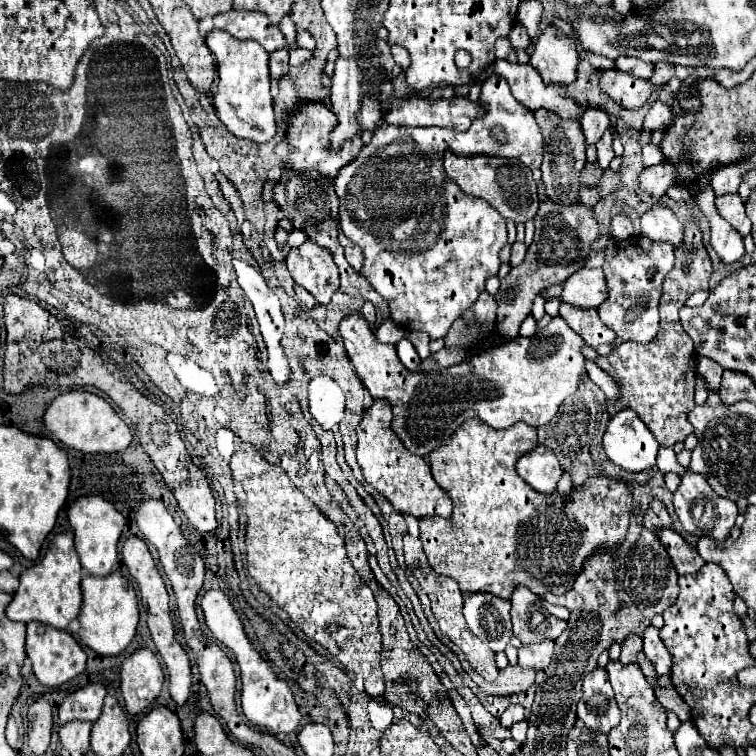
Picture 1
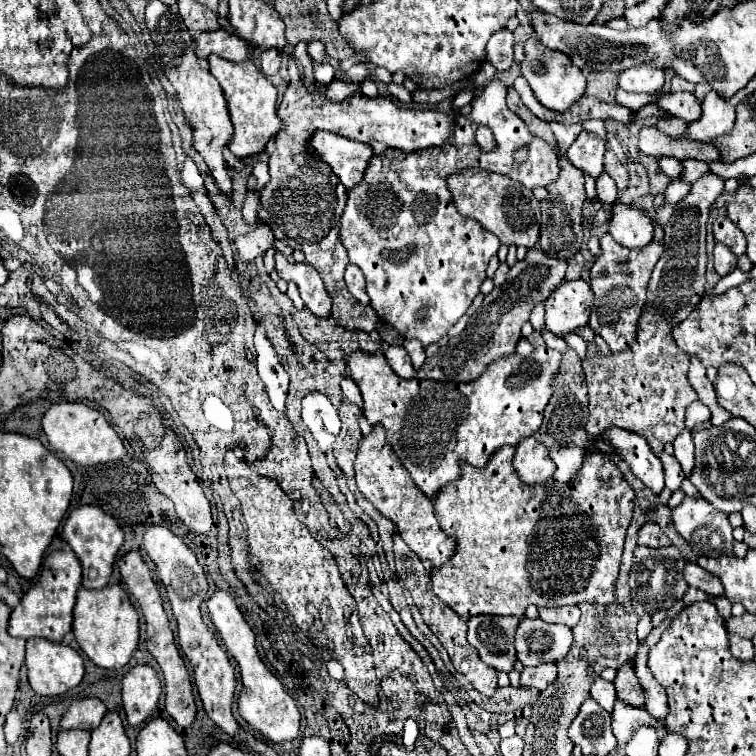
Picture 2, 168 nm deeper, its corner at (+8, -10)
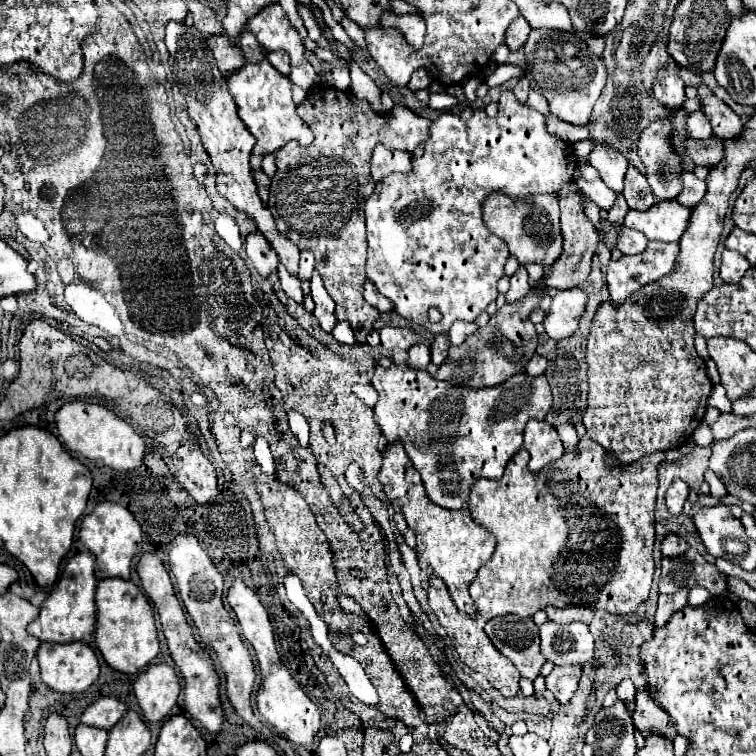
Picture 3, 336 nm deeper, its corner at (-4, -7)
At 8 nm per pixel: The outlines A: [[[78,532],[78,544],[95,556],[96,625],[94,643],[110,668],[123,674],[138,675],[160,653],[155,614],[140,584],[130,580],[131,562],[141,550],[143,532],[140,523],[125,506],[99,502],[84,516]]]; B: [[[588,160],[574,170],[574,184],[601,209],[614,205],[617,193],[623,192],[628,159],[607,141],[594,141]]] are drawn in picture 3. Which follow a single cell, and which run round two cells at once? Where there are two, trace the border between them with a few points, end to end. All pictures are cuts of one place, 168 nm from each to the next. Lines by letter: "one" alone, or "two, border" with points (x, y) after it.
A: two, border (129, 579), (107, 577), (97, 581)
B: two, border (586, 163), (594, 168), (599, 178), (610, 189), (617, 192)

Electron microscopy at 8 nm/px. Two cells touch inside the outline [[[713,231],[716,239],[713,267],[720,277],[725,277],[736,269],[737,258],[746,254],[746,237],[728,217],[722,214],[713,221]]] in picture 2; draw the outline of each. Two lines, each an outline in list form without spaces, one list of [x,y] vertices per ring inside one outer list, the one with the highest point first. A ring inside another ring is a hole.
[[[719,215],[713,221],[714,239],[734,252],[736,258],[746,254],[747,241],[744,233],[734,226],[728,217]]]
[[[715,243],[713,259],[713,267],[720,277],[725,277],[733,269],[736,269],[738,261],[736,255],[734,255],[733,251],[730,251],[729,247],[722,243]]]

